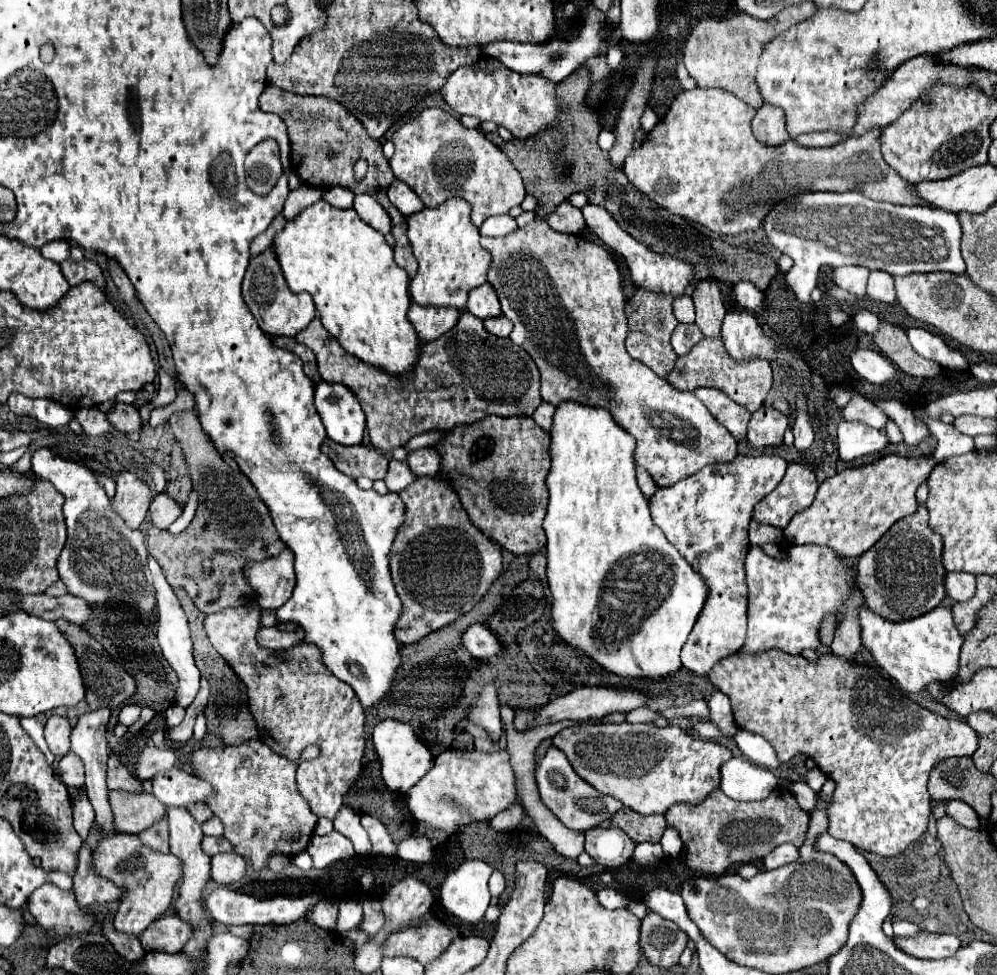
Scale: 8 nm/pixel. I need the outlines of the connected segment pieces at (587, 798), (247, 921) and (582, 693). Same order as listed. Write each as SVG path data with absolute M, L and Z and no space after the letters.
M550 747L548 753L536 763L534 777L536 777L536 785L538 785L538 793L540 793L542 803L568 829L574 829L574 831L582 831L584 833L588 829L594 829L594 827L602 825L604 821L610 821L624 807L622 801L618 801L616 797L610 797L610 795L600 793L590 783L586 783L582 777L578 777L576 771L572 769L570 761L566 759L566 755L562 751L558 751L556 747Z
M216 887L208 897L206 897L206 907L212 915L214 921L222 925L288 925L294 921L306 919L308 911L318 903L318 897L310 899L290 899L290 897L274 897L274 899L254 899L252 895L228 889L228 887Z
M580 687L578 691L570 691L562 697L556 697L552 701L548 701L546 705L538 707L536 711L532 709L520 709L514 713L514 729L516 731L530 731L536 729L540 725L548 725L548 723L556 723L562 719L590 719L590 717L606 717L612 711L624 713L630 709L636 709L640 705L646 705L648 699L638 693L638 691L622 691L622 689L614 689L614 687Z

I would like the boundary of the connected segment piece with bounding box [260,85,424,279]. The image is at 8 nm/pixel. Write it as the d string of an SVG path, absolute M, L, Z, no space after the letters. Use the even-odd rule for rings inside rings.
M268 85L264 89L264 93L260 95L260 109L280 115L282 121L286 123L286 127L290 131L290 143L292 143L292 169L306 185L320 187L320 189L332 189L332 187L340 185L340 187L350 189L356 195L368 193L388 211L390 221L392 221L392 235L396 239L394 261L402 269L406 269L406 273L412 279L418 271L418 261L414 259L414 253L406 239L406 219L404 217L410 217L412 213L422 211L424 203L406 183L400 183L398 179L394 181L388 159L382 155L382 143L372 141L370 135L366 133L364 125L360 123L360 119L356 119L350 111L346 111L344 105L340 105L332 99L296 95L296 93L288 93L278 87ZM358 159L368 161L368 173L362 181L356 181L356 177L354 177L354 163ZM386 191L388 191L388 197L386 197Z

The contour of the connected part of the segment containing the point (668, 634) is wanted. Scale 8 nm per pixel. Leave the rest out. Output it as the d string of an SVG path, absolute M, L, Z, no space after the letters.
M560 403L554 415L554 425L552 425L552 443L550 443L550 455L552 455L552 469L546 477L546 485L550 491L550 503L548 503L548 515L544 519L544 531L546 531L546 581L552 597L552 611L550 611L550 625L552 631L558 635L558 639L584 655L588 655L602 671L610 675L618 675L622 679L636 679L636 681L648 681L648 683L658 683L664 677L674 675L680 669L680 649L686 643L692 625L696 617L700 615L700 609L706 601L708 587L692 567L688 567L686 559L680 559L680 553L664 539L664 533L652 523L650 511L648 511L648 501L638 489L636 475L634 475L634 459L632 451L636 447L636 441L624 433L624 429L608 415L604 409L594 409L594 407L584 407L580 403Z

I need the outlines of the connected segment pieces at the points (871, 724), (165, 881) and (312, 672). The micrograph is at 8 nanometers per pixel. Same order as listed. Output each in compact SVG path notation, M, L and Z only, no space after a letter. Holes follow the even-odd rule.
M770 649L770 651L764 651L764 653L756 653L756 655L732 653L726 659L720 659L712 667L712 671L708 673L708 679L710 679L710 683L716 689L724 691L730 697L732 713L734 713L734 723L738 727L746 729L746 731L752 731L752 733L762 735L774 747L778 761L784 763L784 761L792 759L796 753L806 753L810 759L814 759L814 763L820 767L820 771L826 773L836 783L836 791L834 791L832 803L828 805L828 817L830 817L830 829L828 829L828 833L834 835L836 839L844 839L844 841L852 843L858 849L872 851L872 853L878 853L882 857L896 857L898 853L904 853L904 849L908 845L916 843L926 833L928 817L932 813L932 800L930 800L931 797L927 787L932 767L936 763L940 763L942 759L948 759L948 757L954 757L954 755L958 755L958 757L970 757L978 749L978 735L964 721L960 721L960 719L946 719L946 717L940 717L940 715L936 715L936 713L932 713L928 709L922 709L918 703L914 703L912 699L908 699L906 695L902 695L902 691L898 687L892 687L892 683L886 677L882 677L874 667L862 665L856 659L838 657L838 655L834 655L830 651L818 653L818 659L816 661L808 661L808 659L798 657L798 655L788 655L788 653L782 653L778 649Z
M118 833L108 839L100 839L98 847L92 851L92 867L96 875L116 883L122 889L122 899L118 911L114 913L114 923L118 931L140 935L154 919L162 917L170 907L172 893L180 881L180 861L174 855L156 853L144 847L138 835Z
M256 605L212 613L206 617L204 627L210 643L248 687L250 711L256 719L260 741L272 747L278 755L298 763L298 789L304 799L308 799L312 813L316 817L334 819L344 803L346 791L362 769L364 709L356 699L356 693L320 663L318 651L316 659L296 655L292 663L278 663L272 659L270 649L258 647L256 631L260 629L260 609ZM308 745L316 745L320 755L302 761L302 751Z

